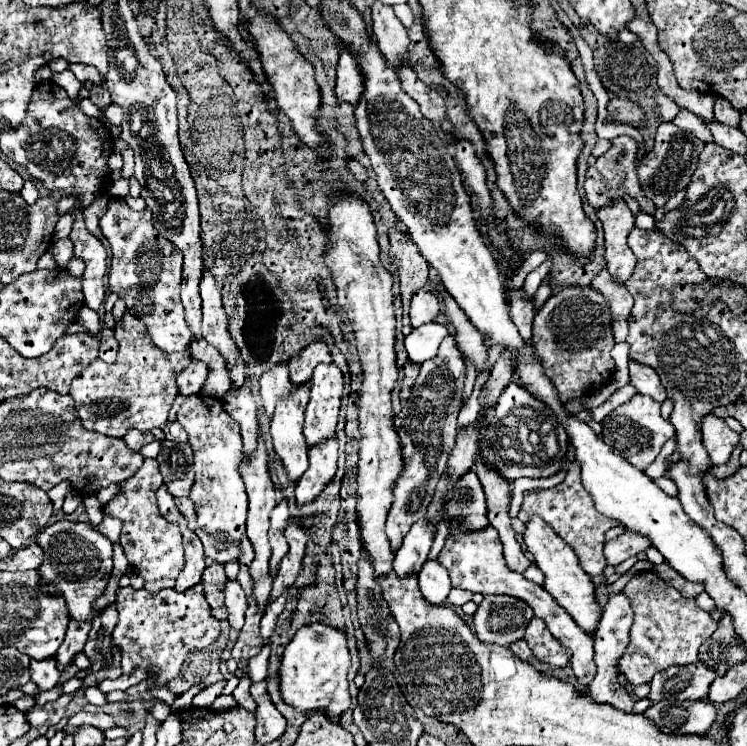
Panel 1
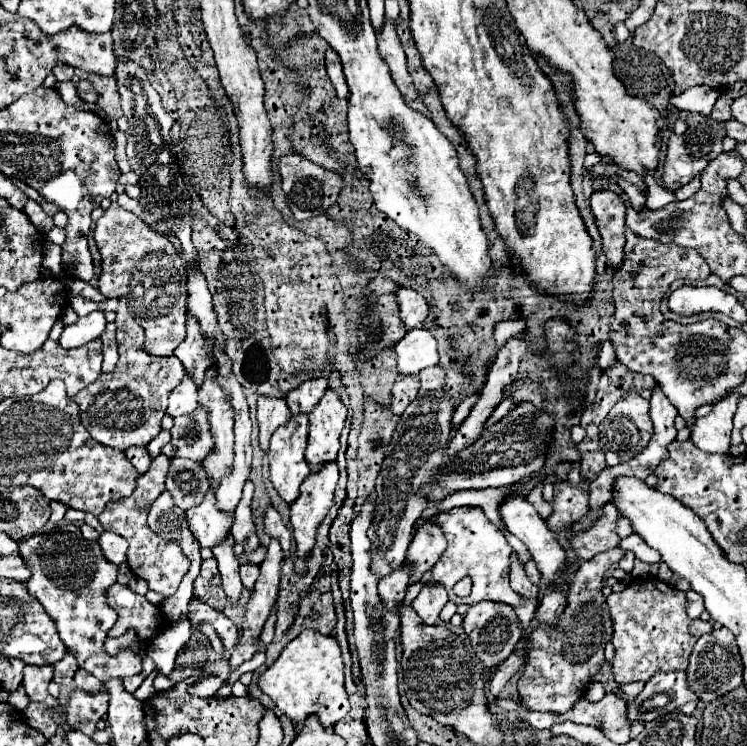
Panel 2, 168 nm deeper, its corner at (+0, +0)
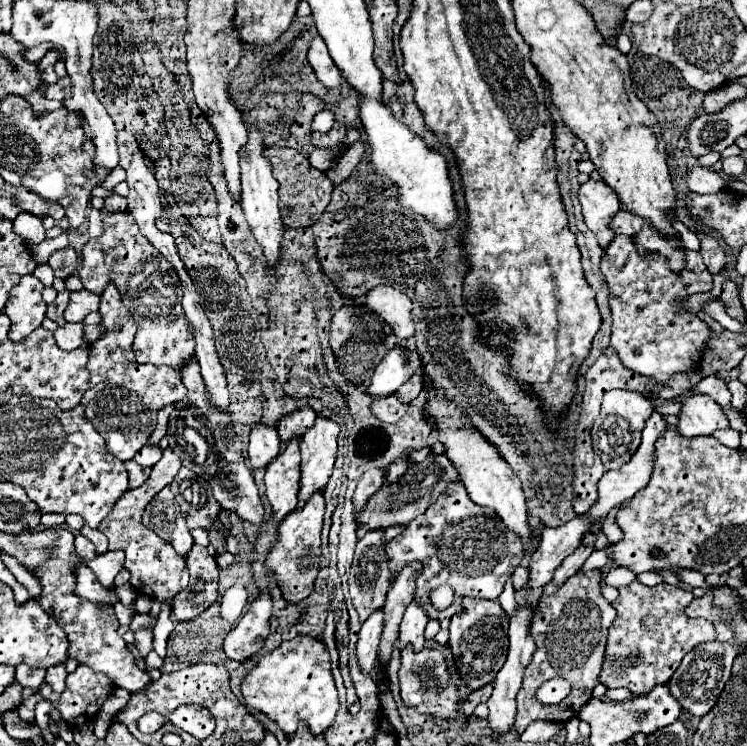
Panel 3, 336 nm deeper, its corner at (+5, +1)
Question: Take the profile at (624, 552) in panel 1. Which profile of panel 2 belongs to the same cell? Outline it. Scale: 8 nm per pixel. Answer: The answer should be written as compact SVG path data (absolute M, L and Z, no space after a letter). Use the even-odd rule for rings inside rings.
M612 548L594 556L588 562L582 562L578 568L564 612L556 626L540 626L530 634L530 654L528 664L518 680L518 694L522 706L538 712L564 714L574 708L574 704L588 692L592 682L604 664L604 646L612 640L612 618L608 612L606 598L602 594L602 582L608 576L608 570L618 564L622 558L622 548Z

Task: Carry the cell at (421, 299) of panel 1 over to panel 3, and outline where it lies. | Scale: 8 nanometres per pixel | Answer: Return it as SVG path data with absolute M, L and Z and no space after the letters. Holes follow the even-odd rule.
M379 285L379 287L373 287L365 295L365 303L383 321L393 325L393 335L399 341L413 337L415 323L411 317L411 301L405 293L389 287L389 285Z

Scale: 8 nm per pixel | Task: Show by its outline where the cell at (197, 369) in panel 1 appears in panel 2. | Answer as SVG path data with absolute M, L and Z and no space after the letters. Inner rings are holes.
M186 374L184 380L170 394L166 414L176 418L180 414L190 414L190 410L196 410L196 408L198 408L198 390L194 386L194 380L188 378Z

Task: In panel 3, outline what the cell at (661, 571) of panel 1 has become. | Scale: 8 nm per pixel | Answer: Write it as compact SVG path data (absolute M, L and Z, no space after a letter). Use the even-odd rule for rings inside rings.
M703 595L703 597L695 597L687 607L685 613L689 617L703 617L709 621L719 621L719 613L715 607L711 607L711 595Z

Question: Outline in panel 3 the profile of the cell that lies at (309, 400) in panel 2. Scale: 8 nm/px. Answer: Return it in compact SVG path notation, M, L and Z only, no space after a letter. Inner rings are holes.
M301 407L293 413L283 415L277 423L277 431L279 431L281 441L287 443L289 439L303 435L303 431L315 423L315 417L317 417L317 413L313 407Z

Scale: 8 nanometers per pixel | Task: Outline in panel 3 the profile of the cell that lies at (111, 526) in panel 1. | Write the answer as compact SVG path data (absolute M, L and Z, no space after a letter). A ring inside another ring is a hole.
M105 551L105 553L97 555L95 559L87 561L87 567L97 575L101 585L113 587L115 575L123 569L123 559L125 559L125 555L121 551Z

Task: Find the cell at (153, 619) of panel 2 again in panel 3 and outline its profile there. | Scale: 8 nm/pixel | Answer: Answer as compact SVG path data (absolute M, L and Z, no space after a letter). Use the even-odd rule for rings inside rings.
M85 565L77 569L77 587L75 587L75 593L79 597L85 597L89 601L97 601L97 603L103 603L103 605L115 605L115 603L119 603L119 597L115 593L115 589L113 589L113 593L109 593L109 589L105 589L97 581L95 573L89 567L85 567Z

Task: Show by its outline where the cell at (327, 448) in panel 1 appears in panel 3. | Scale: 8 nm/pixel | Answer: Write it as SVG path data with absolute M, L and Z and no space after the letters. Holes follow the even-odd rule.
M315 493L301 509L293 509L281 523L279 523L279 539L271 547L267 555L267 567L275 571L279 579L279 587L283 597L289 603L299 603L301 599L309 597L313 591L313 581L319 573L319 557L321 557L321 525L325 513L325 499L323 493Z

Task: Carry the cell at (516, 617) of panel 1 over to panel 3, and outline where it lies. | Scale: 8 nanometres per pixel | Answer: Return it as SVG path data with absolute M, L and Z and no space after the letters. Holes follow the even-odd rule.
M465 597L463 609L451 617L449 645L451 645L457 669L467 681L471 691L491 683L499 673L499 669L503 667L507 657L507 647L509 647L507 629L509 629L509 617L497 601Z

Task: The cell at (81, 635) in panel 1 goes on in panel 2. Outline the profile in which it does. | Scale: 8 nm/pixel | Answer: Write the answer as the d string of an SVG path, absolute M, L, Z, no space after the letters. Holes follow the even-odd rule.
M66 652L66 656L60 662L54 664L54 682L56 684L64 684L64 686L70 684L74 674L76 674L76 670L78 670L76 658L70 652Z

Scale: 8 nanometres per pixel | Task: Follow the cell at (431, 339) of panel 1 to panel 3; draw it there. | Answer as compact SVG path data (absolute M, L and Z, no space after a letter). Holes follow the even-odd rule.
M395 345L377 365L371 383L367 387L367 393L373 397L391 395L419 369L421 369L421 355L407 345ZM405 349L409 349L409 361L405 361L403 357Z

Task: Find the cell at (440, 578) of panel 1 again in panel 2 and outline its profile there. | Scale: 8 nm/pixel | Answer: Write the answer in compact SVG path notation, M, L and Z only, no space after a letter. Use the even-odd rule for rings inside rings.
M422 586L420 594L412 602L412 608L422 618L422 624L432 626L438 624L438 614L446 602L448 596L446 590L442 590L442 586Z

